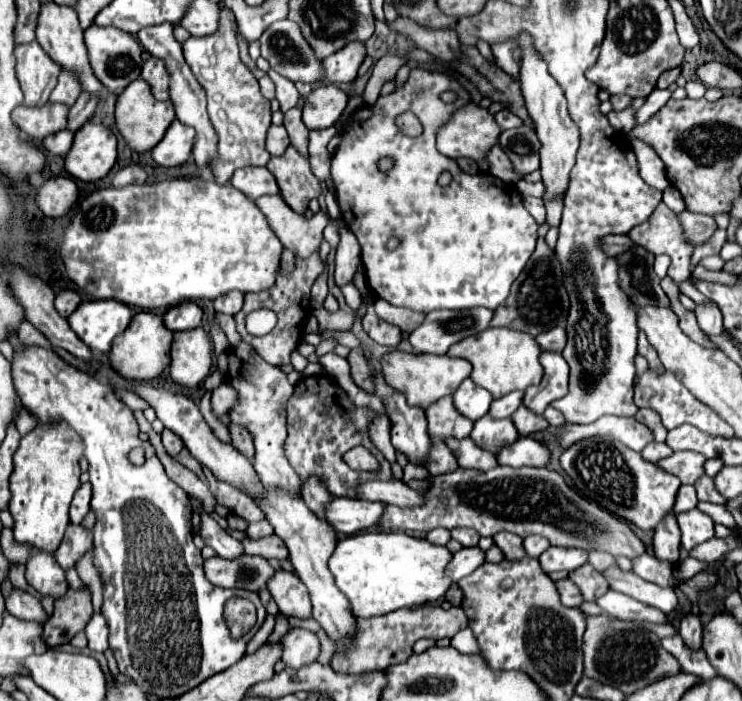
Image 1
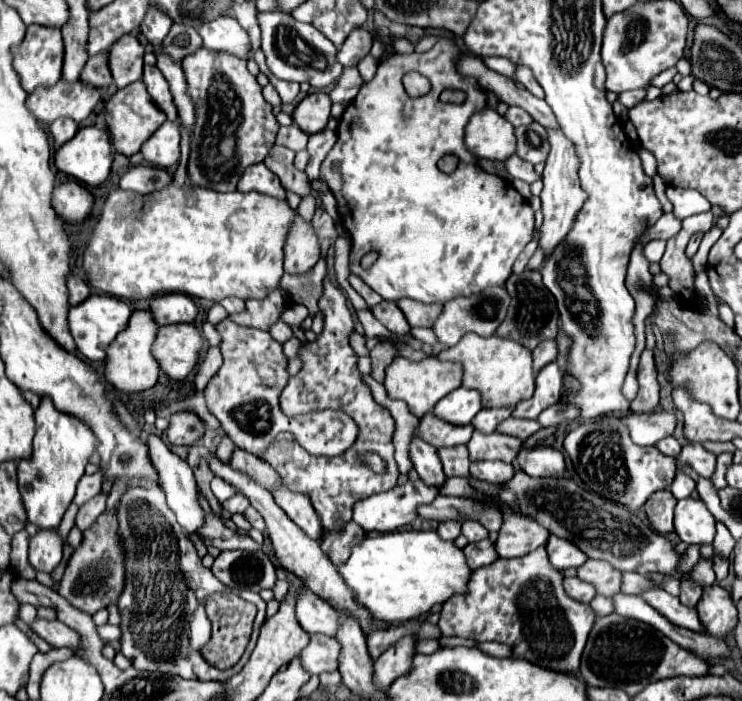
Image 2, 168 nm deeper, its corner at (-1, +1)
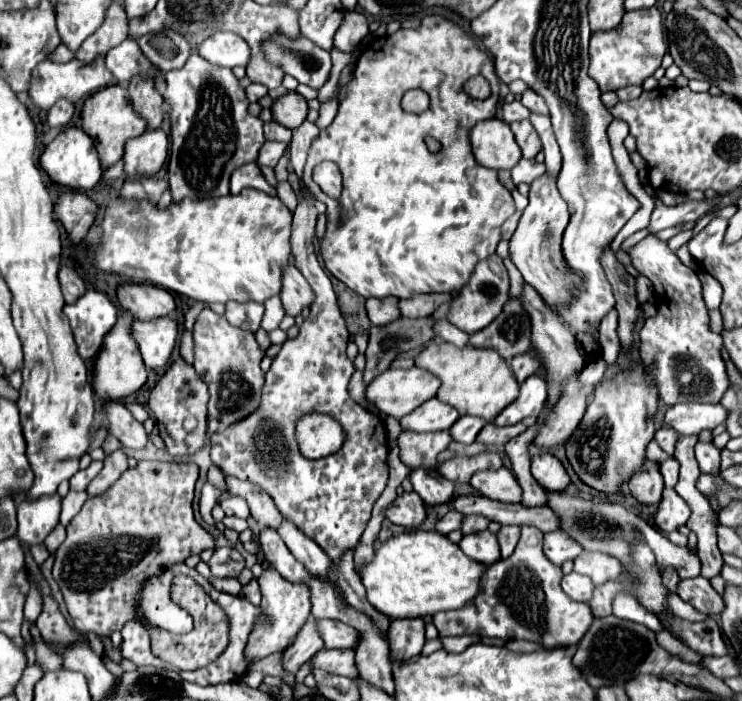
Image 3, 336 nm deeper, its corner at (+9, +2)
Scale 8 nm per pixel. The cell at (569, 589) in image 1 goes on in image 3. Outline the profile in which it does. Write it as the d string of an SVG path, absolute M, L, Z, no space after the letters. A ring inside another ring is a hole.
M570 573L570 575L566 575L562 579L562 589L570 599L588 601L592 597L594 585L592 585L590 577L584 577L584 575L578 575L578 573Z

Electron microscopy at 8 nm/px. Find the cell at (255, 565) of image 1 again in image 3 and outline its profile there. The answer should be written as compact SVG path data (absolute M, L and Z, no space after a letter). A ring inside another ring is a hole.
M220 547L220 549L214 549L214 555L208 561L208 567L212 571L212 579L218 579L218 577L234 577L234 579L238 579L238 575L246 567L246 561L244 561L244 557L240 555L238 549Z

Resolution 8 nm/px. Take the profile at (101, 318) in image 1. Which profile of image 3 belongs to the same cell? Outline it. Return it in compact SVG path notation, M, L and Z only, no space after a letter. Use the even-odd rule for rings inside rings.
M86 291L76 303L64 307L64 315L70 319L70 329L82 359L98 355L104 335L118 319L116 307L100 291Z

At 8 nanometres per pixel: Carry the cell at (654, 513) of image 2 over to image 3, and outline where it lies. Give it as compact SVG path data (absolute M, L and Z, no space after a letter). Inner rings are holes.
M646 461L642 473L636 473L636 477L632 477L628 487L632 497L638 499L642 505L658 505L664 491L664 481L660 477L658 463Z

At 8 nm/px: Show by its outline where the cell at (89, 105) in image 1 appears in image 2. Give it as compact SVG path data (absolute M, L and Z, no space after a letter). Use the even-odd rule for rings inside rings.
M108 48L102 50L100 54L88 58L88 62L86 62L84 70L82 70L82 78L88 84L100 86L100 88L108 88L112 84L110 68L108 68L108 62L106 62L106 54L108 54Z

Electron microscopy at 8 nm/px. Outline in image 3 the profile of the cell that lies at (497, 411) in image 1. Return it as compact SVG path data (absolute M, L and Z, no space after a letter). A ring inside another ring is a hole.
M460 417L460 421L456 421L456 425L452 425L450 433L452 433L452 439L458 441L458 443L474 443L476 441L476 435L480 433L480 429L486 425L488 421L482 419L482 417Z

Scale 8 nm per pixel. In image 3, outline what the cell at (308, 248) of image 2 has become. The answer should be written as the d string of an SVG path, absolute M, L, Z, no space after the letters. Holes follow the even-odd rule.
M286 265L284 267L284 275L282 275L282 305L286 309L288 315L296 317L306 305L310 305L314 301L314 293L310 289L310 285L306 283L304 275L294 267L294 265Z

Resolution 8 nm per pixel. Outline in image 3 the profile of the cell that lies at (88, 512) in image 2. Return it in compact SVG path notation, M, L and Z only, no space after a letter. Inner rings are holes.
M122 449L114 451L110 457L104 459L104 469L96 475L96 479L88 485L86 493L88 497L96 497L96 495L102 495L106 493L116 481L118 477L128 469L128 463L126 463L126 453Z

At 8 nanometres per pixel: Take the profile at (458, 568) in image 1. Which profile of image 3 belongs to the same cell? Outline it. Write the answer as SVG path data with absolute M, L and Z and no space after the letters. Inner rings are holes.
M490 531L464 535L458 545L464 551L464 555L468 555L470 559L474 559L478 563L484 563L484 565L492 565L500 559L500 549L498 549L496 535L490 533Z

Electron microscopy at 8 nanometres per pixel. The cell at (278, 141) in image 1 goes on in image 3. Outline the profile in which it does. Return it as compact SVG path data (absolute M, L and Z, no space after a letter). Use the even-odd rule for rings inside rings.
M270 121L264 125L264 135L268 141L282 141L282 143L290 143L292 139L292 131L282 127L282 125L276 125L276 121Z

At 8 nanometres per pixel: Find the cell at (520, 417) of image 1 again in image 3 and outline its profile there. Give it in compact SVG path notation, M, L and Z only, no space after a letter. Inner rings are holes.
M488 423L476 437L478 443L484 445L506 445L512 437L520 435L526 429L524 423L516 423L516 425L508 425L508 427L498 427L494 423Z

